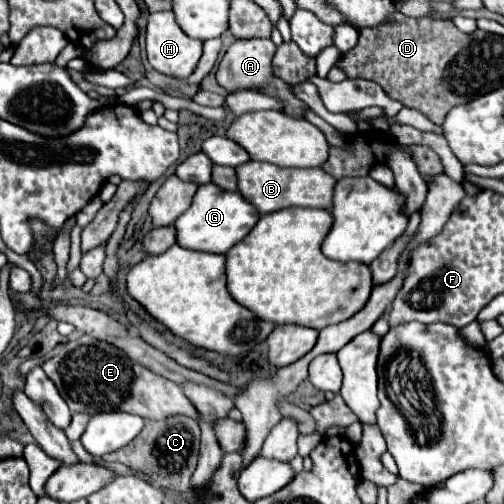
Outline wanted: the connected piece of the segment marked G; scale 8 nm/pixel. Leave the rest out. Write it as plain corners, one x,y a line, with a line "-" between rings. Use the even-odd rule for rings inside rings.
214,183
200,185
194,193
190,209
174,221
176,243
192,251
224,255
232,245
236,245
240,239
248,235
248,231
256,225
258,217
258,211
250,203
246,203
240,193
222,191

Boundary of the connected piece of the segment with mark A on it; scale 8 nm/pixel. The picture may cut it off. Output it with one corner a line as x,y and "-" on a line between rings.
238,39
234,41
226,55
222,57
218,71
216,71
216,81
228,91
228,93
238,93
238,91
258,91
264,95
276,95
278,99
282,99
284,103
284,113
294,117
294,119
304,119
308,113
308,105
298,99
292,91
292,87
288,83
284,83
282,79
278,79
272,73
272,59
274,59
274,51
276,45
272,43
272,39

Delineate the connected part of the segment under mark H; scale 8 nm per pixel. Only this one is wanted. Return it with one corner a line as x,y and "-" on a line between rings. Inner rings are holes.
158,11
158,13
148,15
146,53
148,53
150,65
156,71
160,71
164,75
174,75
174,77
188,77
194,71
194,67
202,55
202,41
188,37
174,21
172,11

